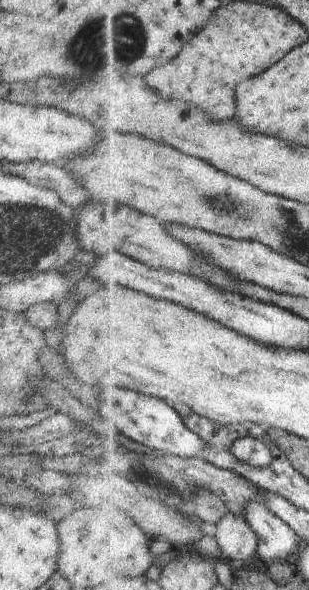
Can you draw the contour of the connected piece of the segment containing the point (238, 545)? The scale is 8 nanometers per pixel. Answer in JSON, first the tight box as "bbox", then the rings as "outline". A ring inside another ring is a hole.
{"bbox":[213,512,259,563],"outline":[[[229,512],[219,524],[213,528],[221,552],[232,560],[244,560],[251,563],[259,550],[257,532],[246,517]]]}

